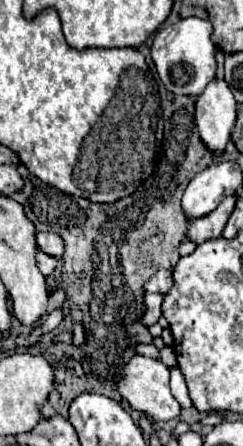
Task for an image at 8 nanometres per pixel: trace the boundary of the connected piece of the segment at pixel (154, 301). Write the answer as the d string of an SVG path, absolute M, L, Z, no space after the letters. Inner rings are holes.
M146 293L144 295L142 325L154 325L160 319L160 315L162 315L160 303L162 303L162 295L158 295L158 293Z

